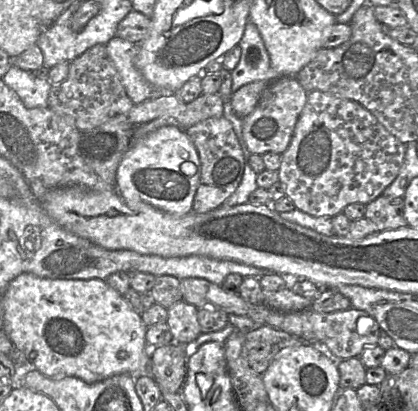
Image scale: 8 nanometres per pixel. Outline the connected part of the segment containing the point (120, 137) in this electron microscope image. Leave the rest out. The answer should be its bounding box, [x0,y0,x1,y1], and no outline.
[80,93,226,189]

